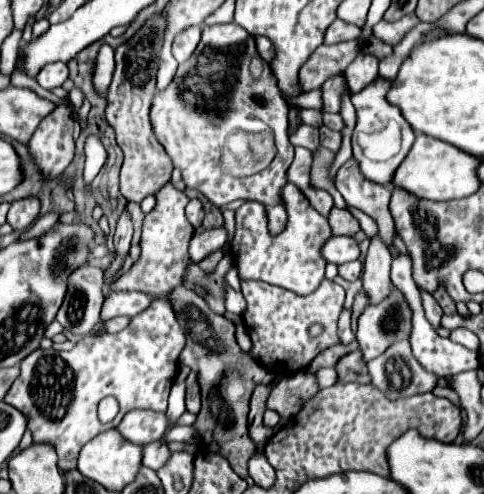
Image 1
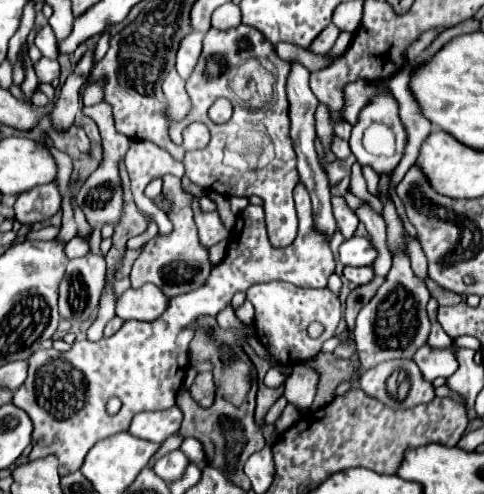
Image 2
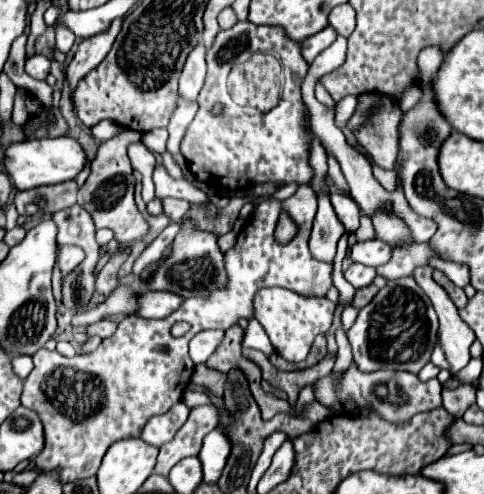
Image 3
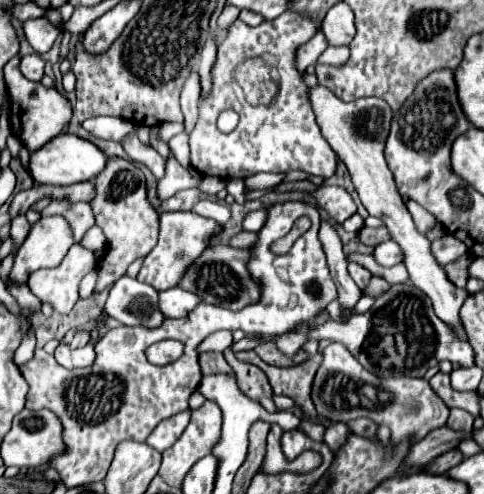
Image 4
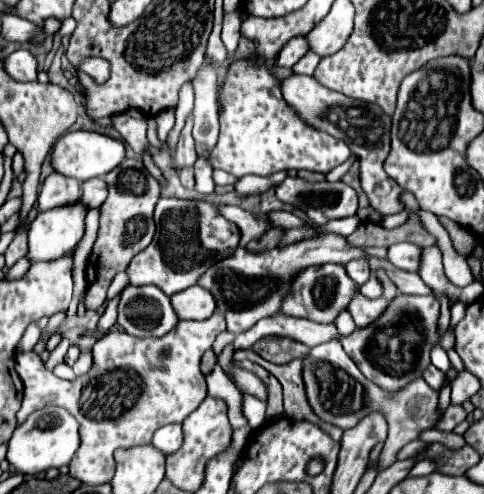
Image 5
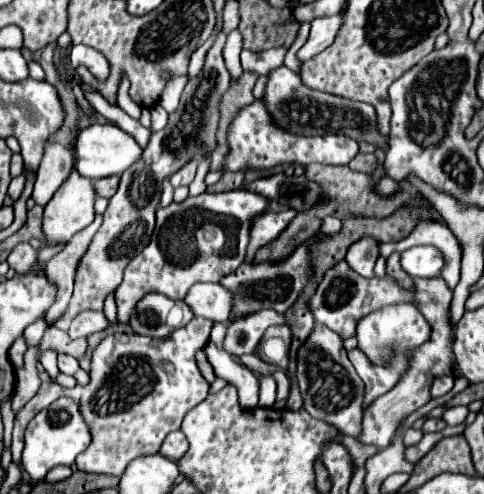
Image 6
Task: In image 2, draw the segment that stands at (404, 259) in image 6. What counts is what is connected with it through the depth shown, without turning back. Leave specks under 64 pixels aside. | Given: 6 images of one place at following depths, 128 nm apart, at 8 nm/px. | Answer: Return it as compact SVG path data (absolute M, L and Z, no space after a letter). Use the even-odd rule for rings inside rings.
M352 236L344 240L338 248L338 260L344 266L372 266L374 258L376 258L376 250L368 238Z

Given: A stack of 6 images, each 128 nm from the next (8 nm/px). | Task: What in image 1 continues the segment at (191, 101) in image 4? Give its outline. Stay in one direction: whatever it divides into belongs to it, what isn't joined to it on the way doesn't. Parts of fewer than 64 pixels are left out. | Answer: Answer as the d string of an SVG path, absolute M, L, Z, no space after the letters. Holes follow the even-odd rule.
M190 26L190 28L182 30L174 38L174 42L172 42L172 54L174 54L174 58L178 62L184 62L184 60L188 60L192 56L192 52L196 50L196 46L200 42L200 32L202 32L200 26Z

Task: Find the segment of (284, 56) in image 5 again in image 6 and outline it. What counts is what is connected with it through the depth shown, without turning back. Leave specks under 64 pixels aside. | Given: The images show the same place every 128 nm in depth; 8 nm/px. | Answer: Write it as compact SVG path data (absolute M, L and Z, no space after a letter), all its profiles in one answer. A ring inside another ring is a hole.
M272 48L272 50L264 50L260 54L242 50L242 68L254 70L260 76L268 74L268 72L272 72L284 64L286 52L288 52L288 48Z

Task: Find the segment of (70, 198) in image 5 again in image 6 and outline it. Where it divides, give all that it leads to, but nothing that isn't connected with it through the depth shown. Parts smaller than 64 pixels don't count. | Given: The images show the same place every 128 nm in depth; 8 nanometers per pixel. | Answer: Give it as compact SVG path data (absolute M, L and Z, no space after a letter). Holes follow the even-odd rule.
M48 142L34 182L32 198L36 200L36 204L40 206L48 204L54 192L60 188L60 184L64 184L64 180L70 176L70 172L72 172L70 148Z

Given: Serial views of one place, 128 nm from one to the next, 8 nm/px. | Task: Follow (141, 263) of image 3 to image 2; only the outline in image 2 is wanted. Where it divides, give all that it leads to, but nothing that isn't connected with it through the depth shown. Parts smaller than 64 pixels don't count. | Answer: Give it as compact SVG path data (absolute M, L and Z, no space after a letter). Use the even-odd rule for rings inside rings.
M132 142L124 160L126 160L126 170L130 176L130 188L136 206L158 224L160 232L170 232L172 230L170 220L166 220L166 214L144 196L144 188L152 180L162 178L164 174L183 177L182 162L176 162L166 150L154 146L152 142Z

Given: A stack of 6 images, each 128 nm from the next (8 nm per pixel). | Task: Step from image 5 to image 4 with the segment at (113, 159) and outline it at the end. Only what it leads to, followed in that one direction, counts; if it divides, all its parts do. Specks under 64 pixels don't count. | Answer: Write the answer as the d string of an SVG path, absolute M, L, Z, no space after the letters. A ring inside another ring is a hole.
M62 132L54 136L48 144L44 144L40 150L30 152L28 160L28 174L38 184L54 184L54 186L68 186L84 180L92 180L106 164L106 156L88 140L78 138L76 134Z

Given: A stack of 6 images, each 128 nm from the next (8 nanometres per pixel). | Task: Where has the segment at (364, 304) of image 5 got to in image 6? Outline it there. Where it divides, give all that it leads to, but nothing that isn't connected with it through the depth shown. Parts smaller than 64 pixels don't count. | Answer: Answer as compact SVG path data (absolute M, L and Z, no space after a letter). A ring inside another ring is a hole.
M394 304L388 308L380 308L376 312L370 312L368 316L364 316L360 320L360 324L356 326L356 340L360 350L366 352L366 356L374 362L374 364L384 364L388 360L388 350L390 348L418 348L420 344L430 340L430 324L428 320L418 312L418 308L414 308L412 304Z

